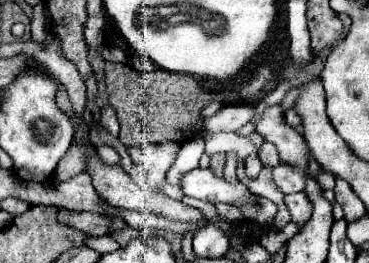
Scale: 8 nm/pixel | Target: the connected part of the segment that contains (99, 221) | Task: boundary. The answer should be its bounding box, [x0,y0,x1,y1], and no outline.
[59,208,111,236]

